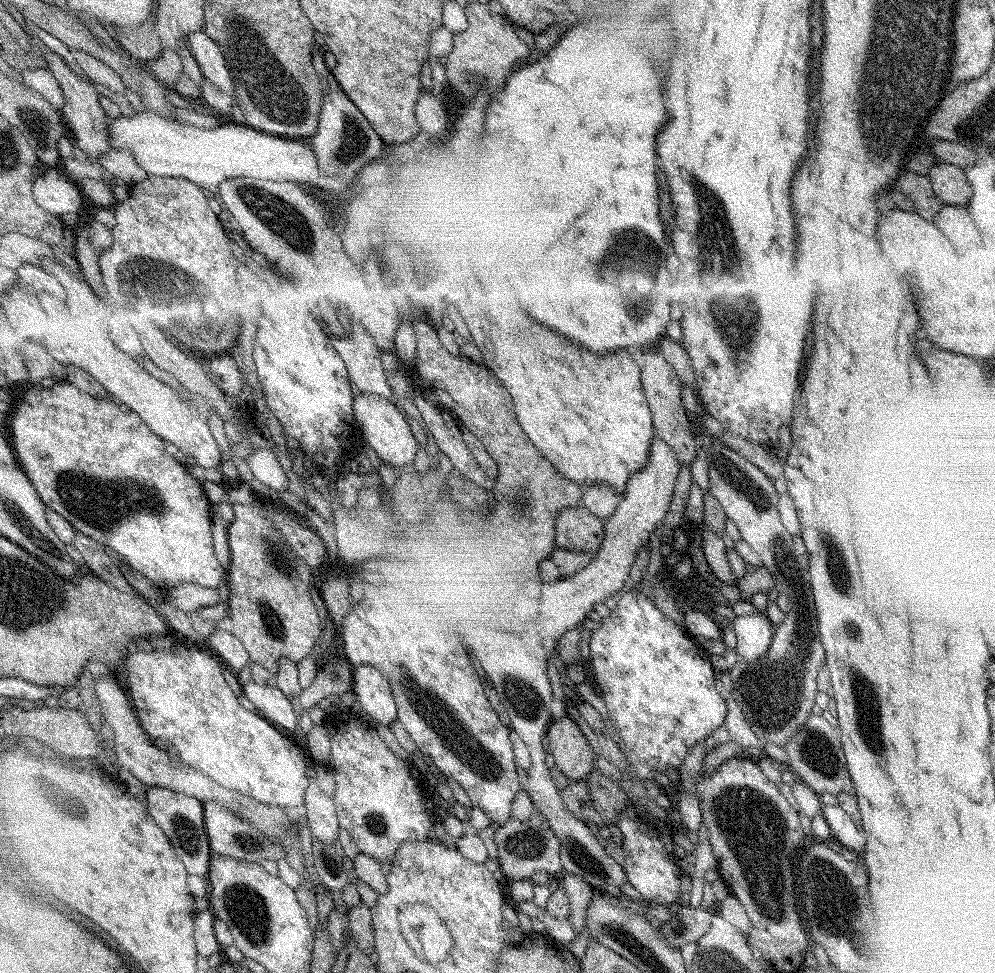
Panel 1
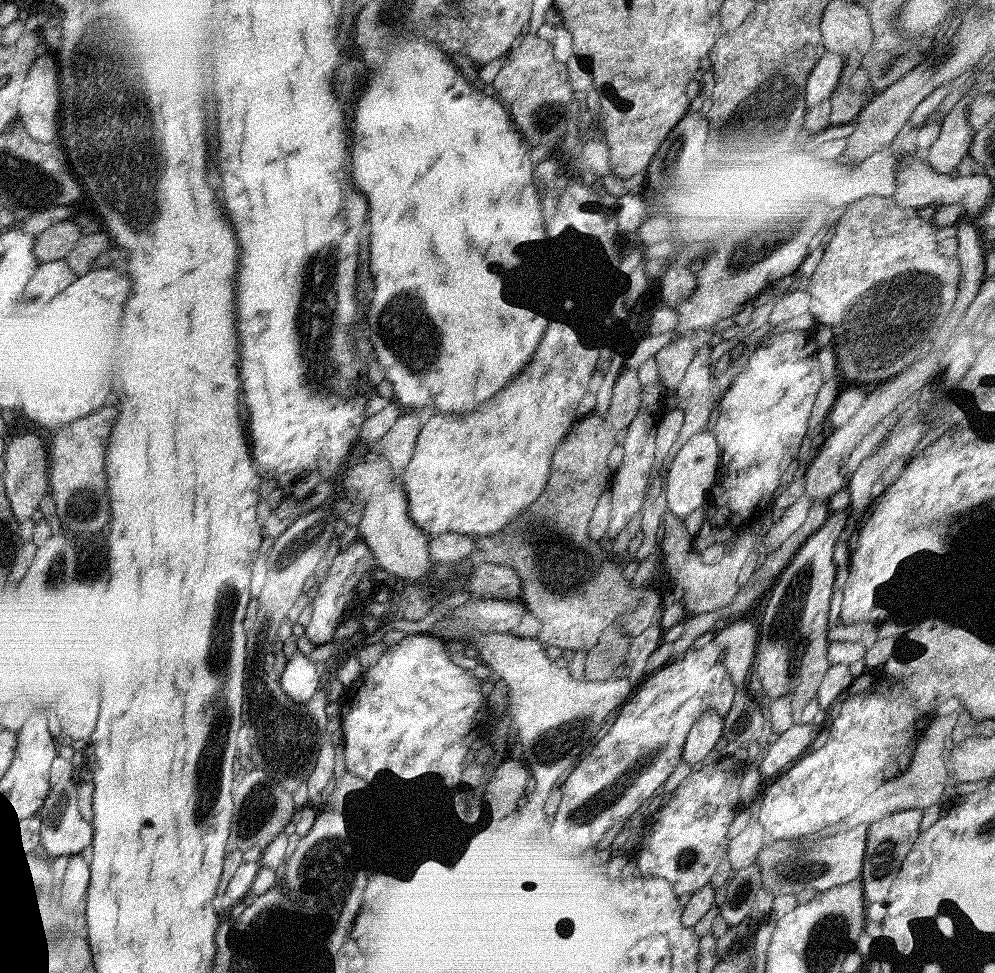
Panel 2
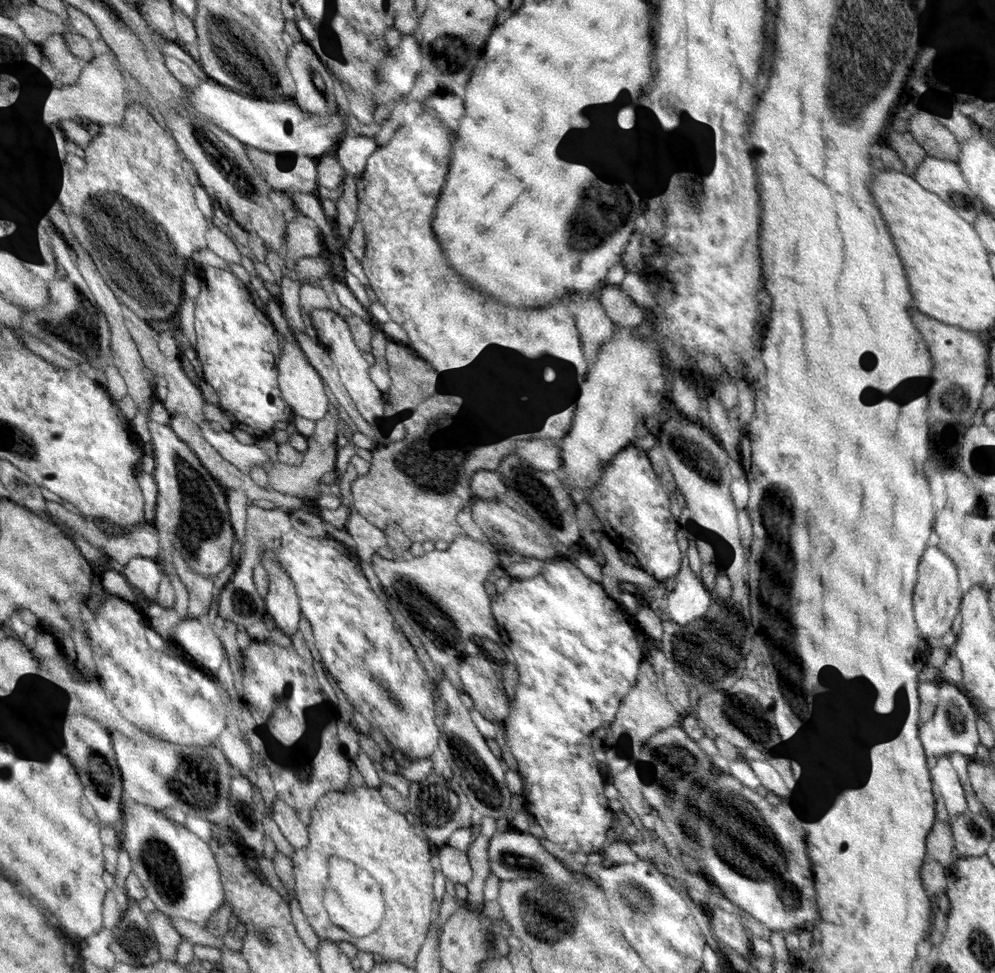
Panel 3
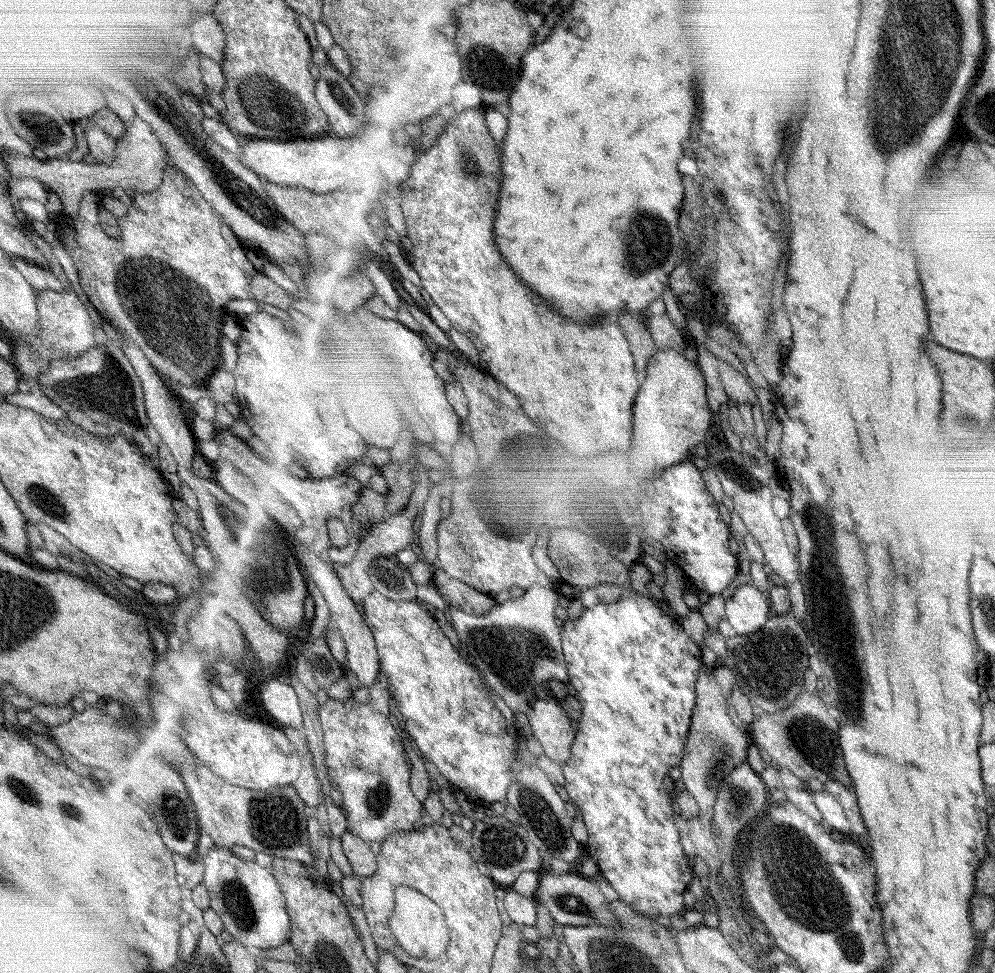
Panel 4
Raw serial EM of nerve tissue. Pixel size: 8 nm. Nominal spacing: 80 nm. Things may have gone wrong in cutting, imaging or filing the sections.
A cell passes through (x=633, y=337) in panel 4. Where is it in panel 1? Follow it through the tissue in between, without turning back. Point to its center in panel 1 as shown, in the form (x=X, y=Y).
(x=661, y=384)

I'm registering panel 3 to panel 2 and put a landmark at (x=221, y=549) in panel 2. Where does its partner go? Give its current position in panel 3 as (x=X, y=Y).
(x=791, y=452)

